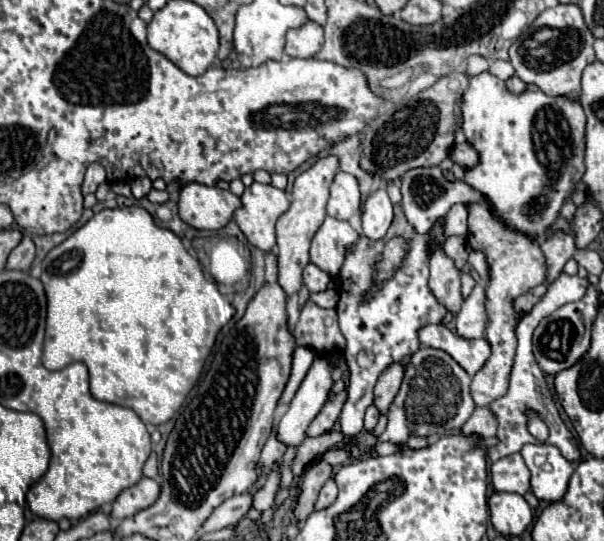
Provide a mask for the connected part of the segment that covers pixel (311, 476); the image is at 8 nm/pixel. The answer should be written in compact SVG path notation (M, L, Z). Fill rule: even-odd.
M323 458L315 460L309 468L305 468L303 482L301 482L301 496L299 496L299 504L295 508L295 516L299 522L303 522L313 512L313 502L317 500L321 486L331 476L333 476L333 468Z

